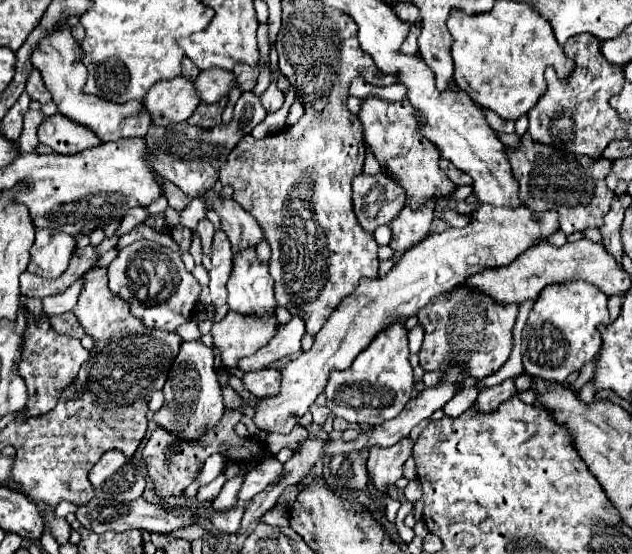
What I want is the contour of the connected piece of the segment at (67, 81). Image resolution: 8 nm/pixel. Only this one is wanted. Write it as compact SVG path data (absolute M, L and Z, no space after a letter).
M63 20L63 24L57 30L53 30L49 36L45 36L37 44L37 48L31 52L29 60L41 72L43 82L49 88L49 92L53 94L53 102L59 108L59 114L63 114L83 126L89 126L103 142L145 136L147 128L151 126L151 116L145 110L141 100L129 100L125 104L115 104L115 102L107 102L97 96L85 94L81 90L87 80L87 68L81 62L81 52L83 52L81 46L71 36L71 28L69 28L67 20Z

